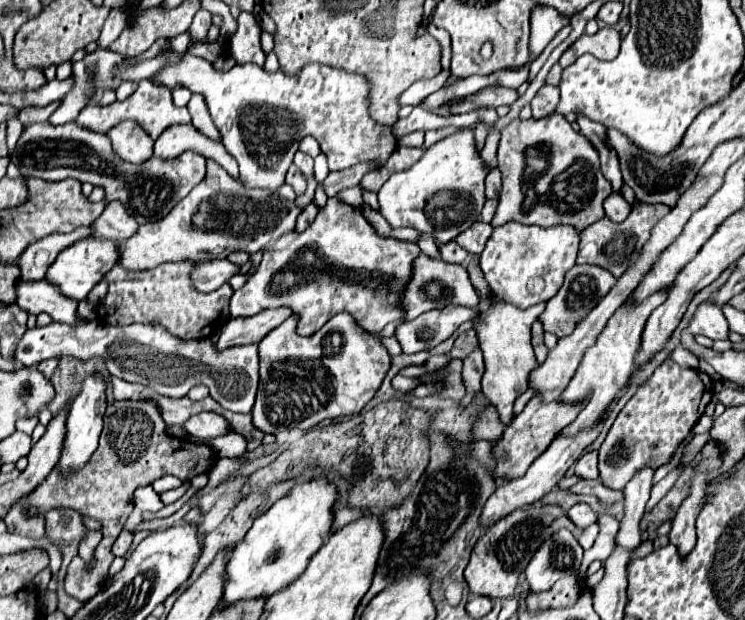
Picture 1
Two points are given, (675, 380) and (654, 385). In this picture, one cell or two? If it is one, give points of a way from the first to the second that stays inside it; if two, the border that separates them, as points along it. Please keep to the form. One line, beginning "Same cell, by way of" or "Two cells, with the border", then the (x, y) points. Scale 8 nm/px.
Same cell, by way of (663, 375)

